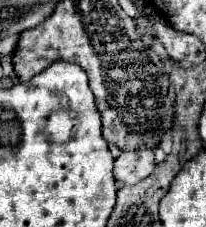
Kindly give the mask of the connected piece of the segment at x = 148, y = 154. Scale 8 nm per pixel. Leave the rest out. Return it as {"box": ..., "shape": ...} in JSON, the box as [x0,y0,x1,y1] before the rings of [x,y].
{"box":[114,150,154,186],"shape":[[[128,150],[116,158],[114,176],[118,186],[132,186],[148,178],[154,172],[154,166],[152,150]]]}

